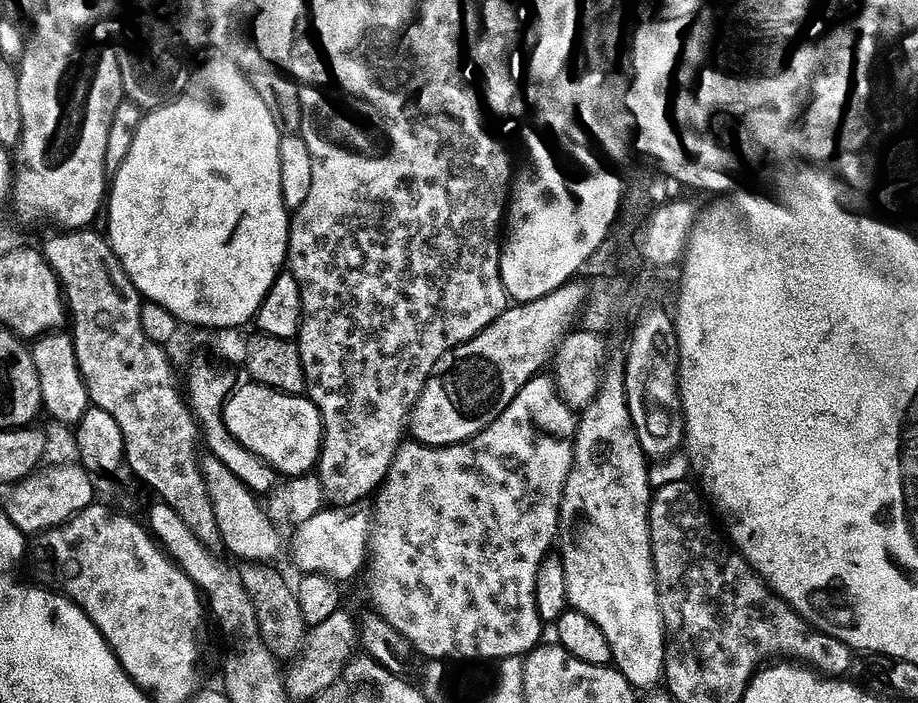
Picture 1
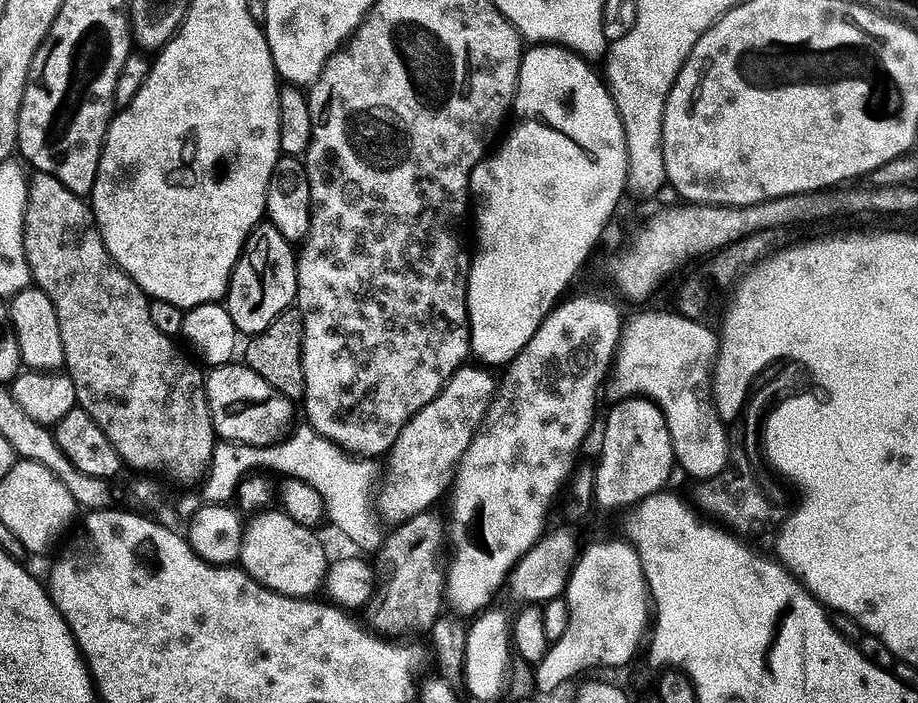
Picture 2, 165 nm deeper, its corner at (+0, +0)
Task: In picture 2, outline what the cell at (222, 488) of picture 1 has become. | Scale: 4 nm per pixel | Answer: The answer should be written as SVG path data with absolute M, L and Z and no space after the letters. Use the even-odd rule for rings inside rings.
M283 510L261 511L253 515L247 521L244 530L244 540L241 542L239 567L250 573L262 586L266 586L272 592L277 592L283 596L293 596L295 600L306 600L315 597L323 589L324 580L328 577L328 565L330 557L324 549L322 541L316 537L317 533L306 526L298 526L294 518L290 518Z

